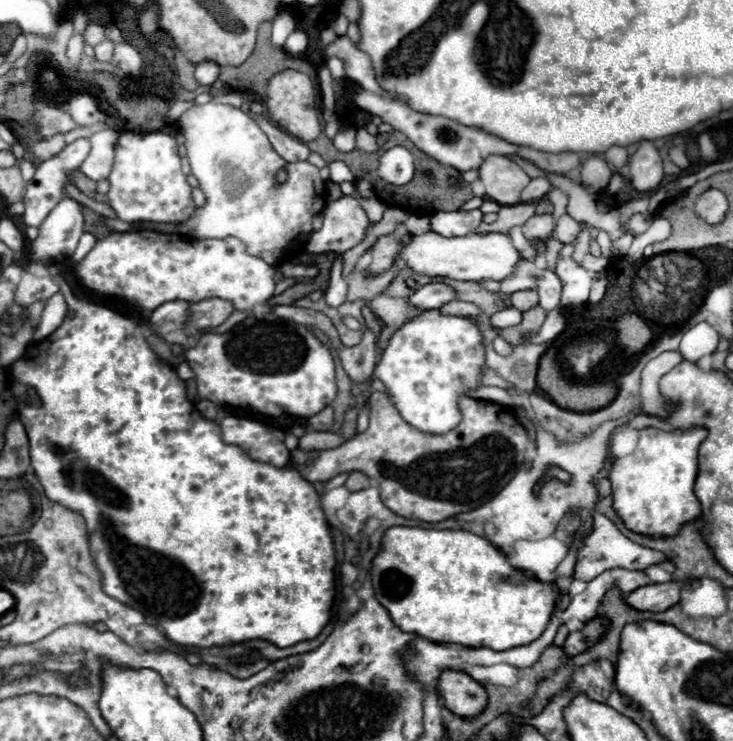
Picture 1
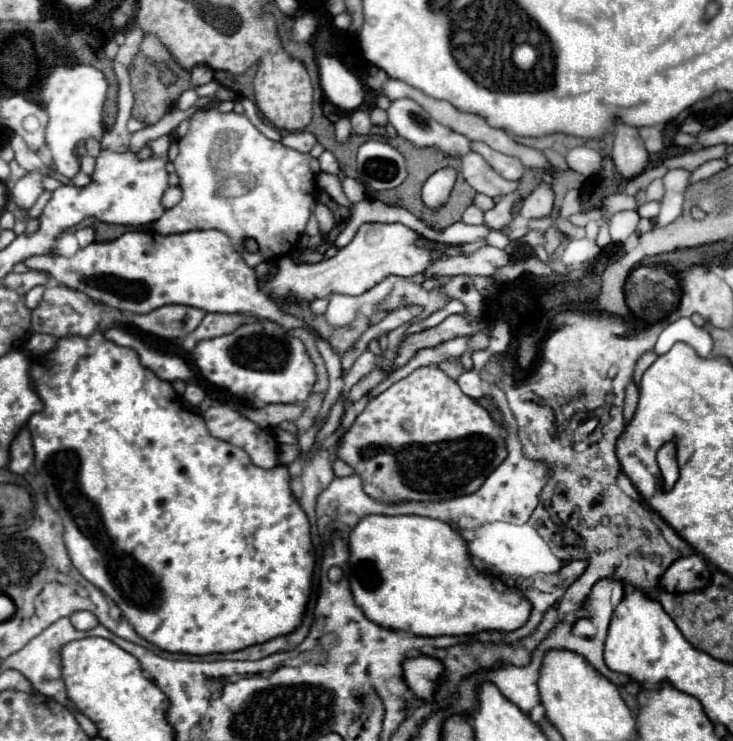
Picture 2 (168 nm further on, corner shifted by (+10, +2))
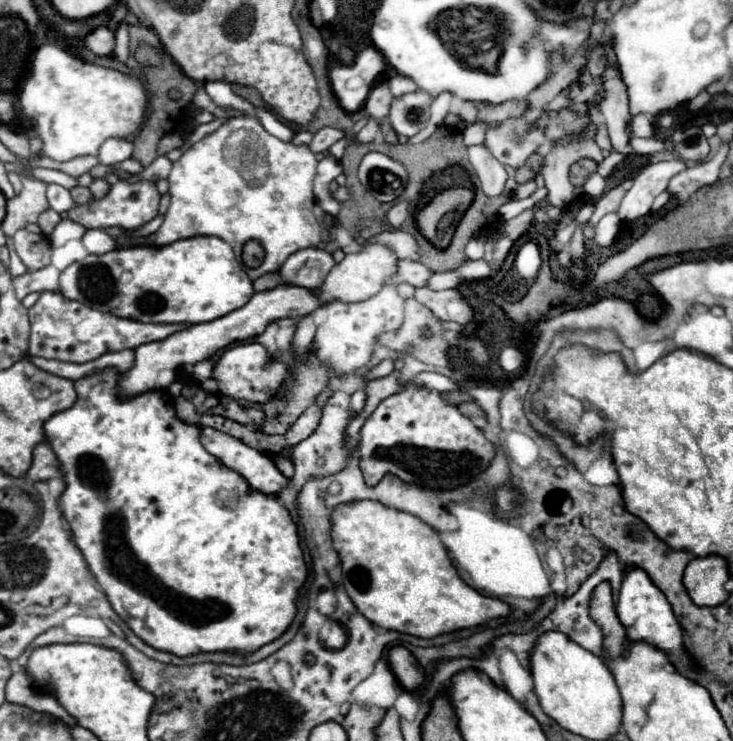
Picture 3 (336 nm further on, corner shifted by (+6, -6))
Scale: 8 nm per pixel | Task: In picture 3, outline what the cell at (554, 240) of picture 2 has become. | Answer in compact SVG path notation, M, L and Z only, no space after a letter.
M628 179L628 181L624 181L622 185L614 187L612 191L604 193L604 195L598 199L598 203L596 203L596 211L594 211L592 219L590 219L590 223L594 223L594 225L596 225L596 223L606 215L606 213L614 213L614 211L618 211L620 201L622 201L624 193L630 189L630 185L632 185L632 181Z

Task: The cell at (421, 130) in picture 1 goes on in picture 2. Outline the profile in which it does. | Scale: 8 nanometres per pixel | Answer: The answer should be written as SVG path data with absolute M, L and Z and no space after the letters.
M412 99L392 101L388 109L388 123L398 131L400 137L408 139L416 147L436 147L452 157L464 157L470 153L470 139L434 121Z

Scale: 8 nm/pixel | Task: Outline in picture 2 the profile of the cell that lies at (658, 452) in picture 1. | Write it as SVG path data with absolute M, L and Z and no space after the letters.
M668 441L658 449L658 467L662 473L662 489L668 491L678 481L678 463L676 463L676 443Z

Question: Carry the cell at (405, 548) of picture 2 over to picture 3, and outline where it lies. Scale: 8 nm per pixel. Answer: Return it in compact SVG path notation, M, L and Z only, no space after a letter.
M370 499L340 503L334 507L330 519L332 519L332 545L342 563L344 589L352 599L352 603L356 605L356 609L370 623L376 623L384 629L396 629L414 637L430 639L440 633L476 627L480 623L486 623L488 619L510 613L510 607L504 601L496 597L486 597L476 589L468 587L460 579L438 533L422 519Z

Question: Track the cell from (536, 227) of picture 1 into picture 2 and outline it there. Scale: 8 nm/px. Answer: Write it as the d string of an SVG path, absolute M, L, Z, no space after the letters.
M542 183L530 197L526 197L522 201L522 209L520 215L526 219L540 219L540 217L548 217L552 211L552 201L554 201L554 193L552 189Z

